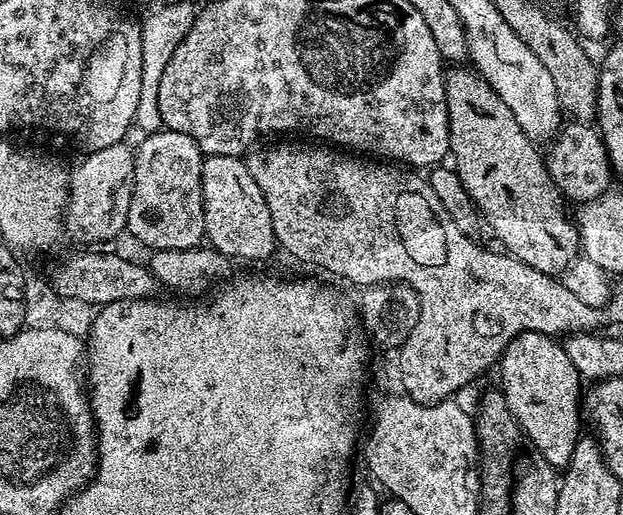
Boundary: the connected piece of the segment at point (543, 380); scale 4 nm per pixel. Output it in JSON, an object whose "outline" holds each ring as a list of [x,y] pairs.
{"outline":[[[525,331],[514,339],[508,340],[504,355],[499,360],[501,383],[499,389],[505,395],[511,413],[523,433],[529,438],[536,451],[548,461],[554,469],[564,469],[571,461],[571,453],[575,453],[575,445],[579,438],[577,430],[581,427],[581,374],[571,365],[571,357],[567,357],[564,346],[554,336]]]}

